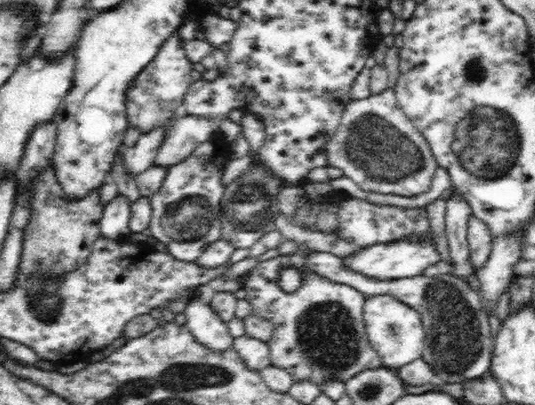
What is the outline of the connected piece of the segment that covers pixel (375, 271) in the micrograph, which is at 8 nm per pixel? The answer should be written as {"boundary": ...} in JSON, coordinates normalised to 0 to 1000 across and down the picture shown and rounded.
{"boundary":[[[806,573],[789,578],[785,588],[746,588],[733,600],[703,602],[701,607],[673,615],[667,625],[658,625],[637,635],[641,652],[662,672],[675,672],[692,686],[705,691],[744,691],[744,686],[770,686],[791,677],[800,662],[822,644],[822,630],[807,600]]]}

